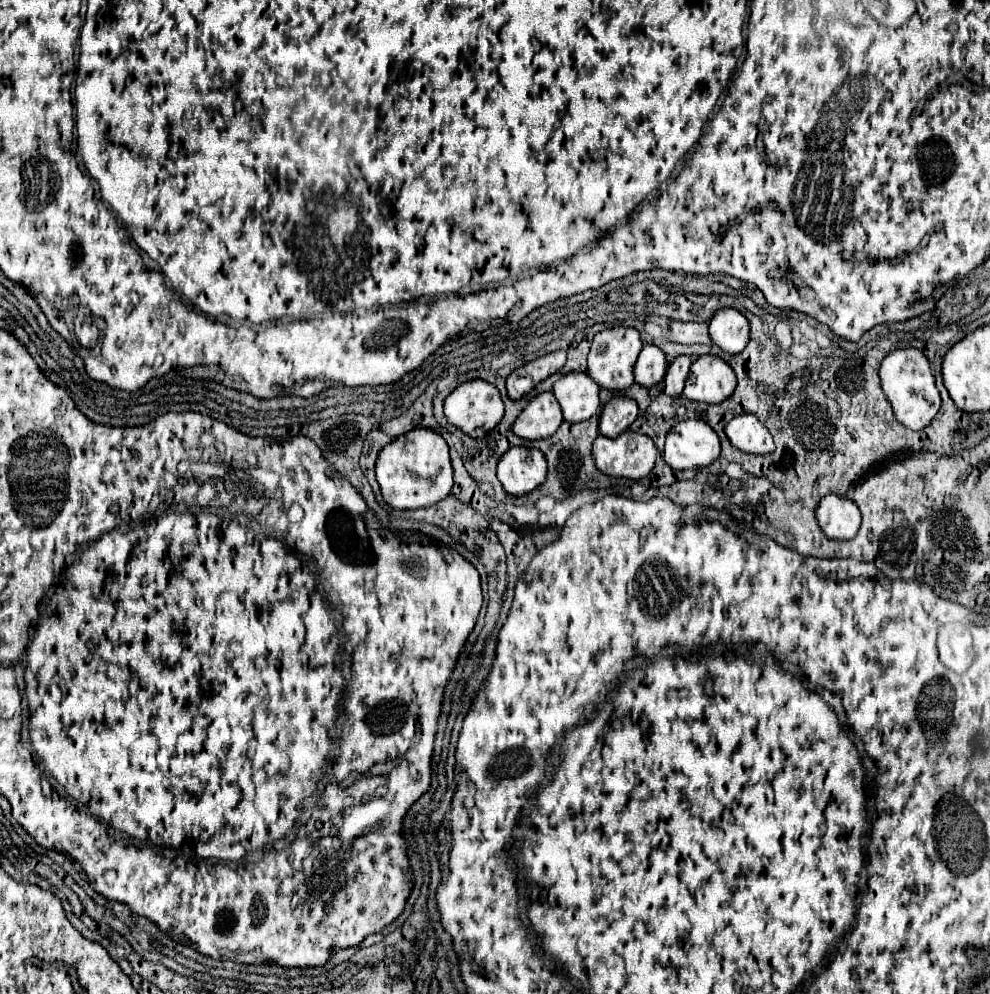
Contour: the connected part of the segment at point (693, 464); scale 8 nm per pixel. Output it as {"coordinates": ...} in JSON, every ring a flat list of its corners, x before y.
{"coordinates":[[703,420,677,422,665,440,663,460,673,470,703,468,719,458,719,436]]}

